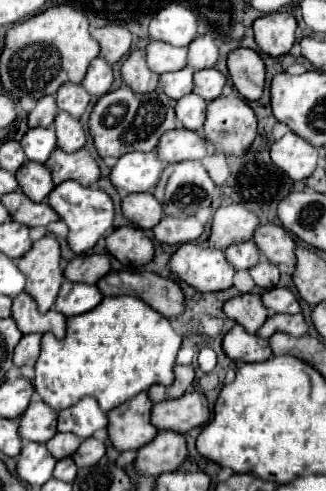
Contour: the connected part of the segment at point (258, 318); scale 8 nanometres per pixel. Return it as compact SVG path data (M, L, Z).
M245 293L245 295L237 295L237 297L229 299L223 305L223 311L227 313L227 317L231 317L239 325L243 325L249 333L257 333L257 329L269 317L269 311L265 309L261 295L257 295L257 293Z

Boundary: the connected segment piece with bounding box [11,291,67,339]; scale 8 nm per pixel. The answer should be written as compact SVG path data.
M19 293L13 299L13 315L17 327L23 333L55 333L55 337L63 339L67 333L67 317L55 309L49 313L39 313L35 299L29 293Z

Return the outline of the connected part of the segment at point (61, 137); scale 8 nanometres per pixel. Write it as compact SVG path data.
M59 111L55 117L55 131L57 131L57 145L67 153L73 153L85 145L85 129L79 119L69 117L69 113Z

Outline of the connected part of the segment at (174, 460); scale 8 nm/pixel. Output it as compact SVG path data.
M161 431L153 443L147 443L137 451L135 467L143 475L161 475L175 471L187 459L185 435L177 431Z

